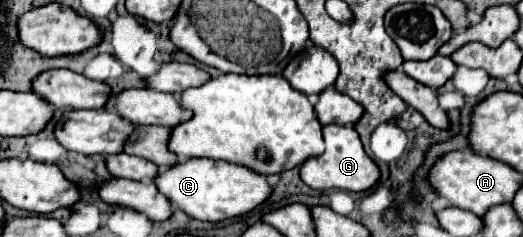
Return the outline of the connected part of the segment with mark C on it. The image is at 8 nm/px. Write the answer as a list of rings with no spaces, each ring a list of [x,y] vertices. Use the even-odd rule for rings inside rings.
[[[189,159],[163,171],[155,177],[155,183],[161,193],[167,193],[167,199],[173,207],[189,213],[199,221],[225,221],[239,215],[247,215],[273,193],[273,187],[267,183],[265,175],[259,175],[243,165],[229,161],[211,161],[211,159]]]

